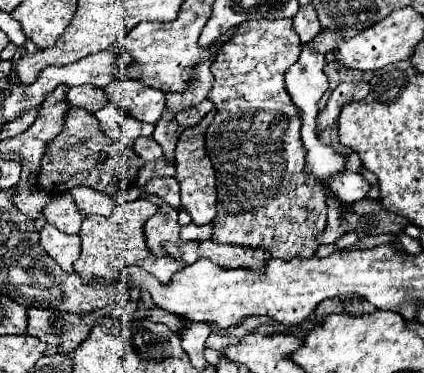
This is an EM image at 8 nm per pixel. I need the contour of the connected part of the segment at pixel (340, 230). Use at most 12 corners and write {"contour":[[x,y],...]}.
{"contour":[[327,198],[327,224],[320,244],[334,244],[348,227],[337,198]]}

